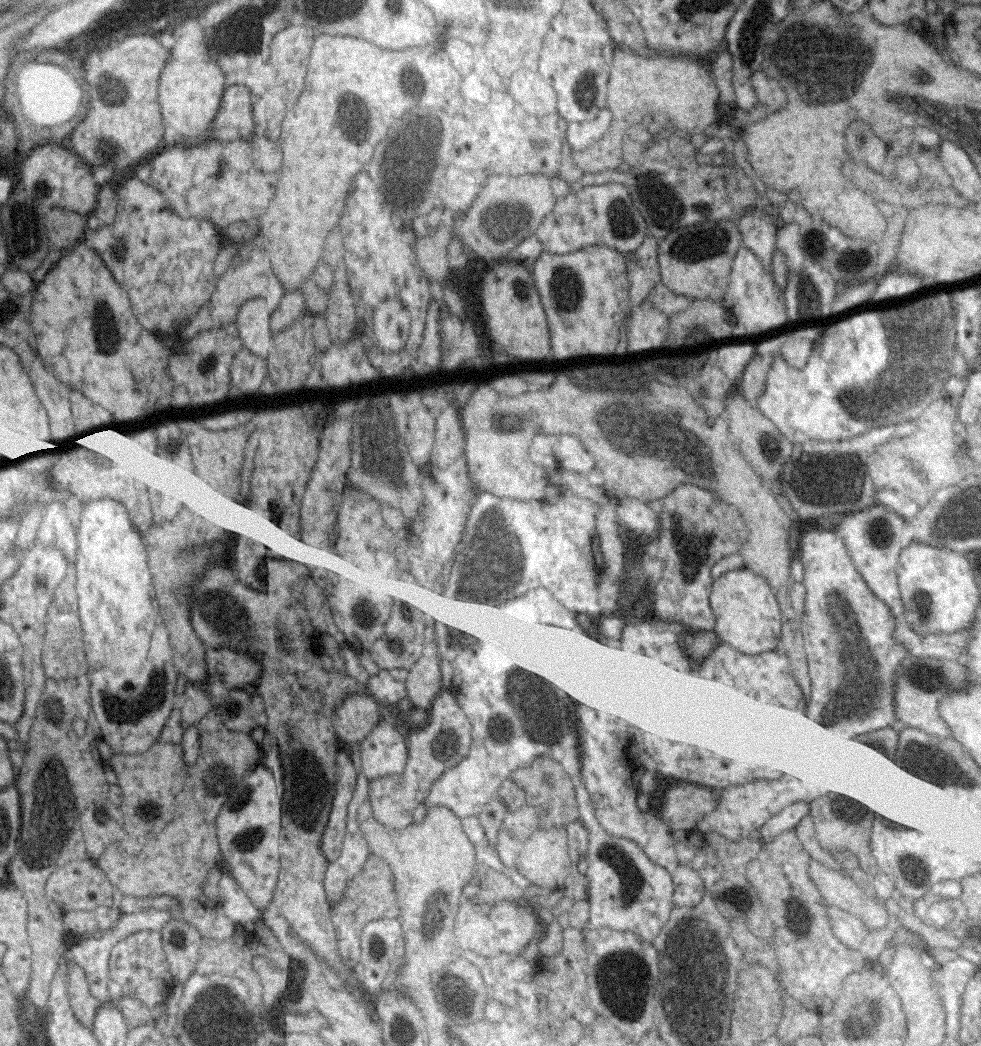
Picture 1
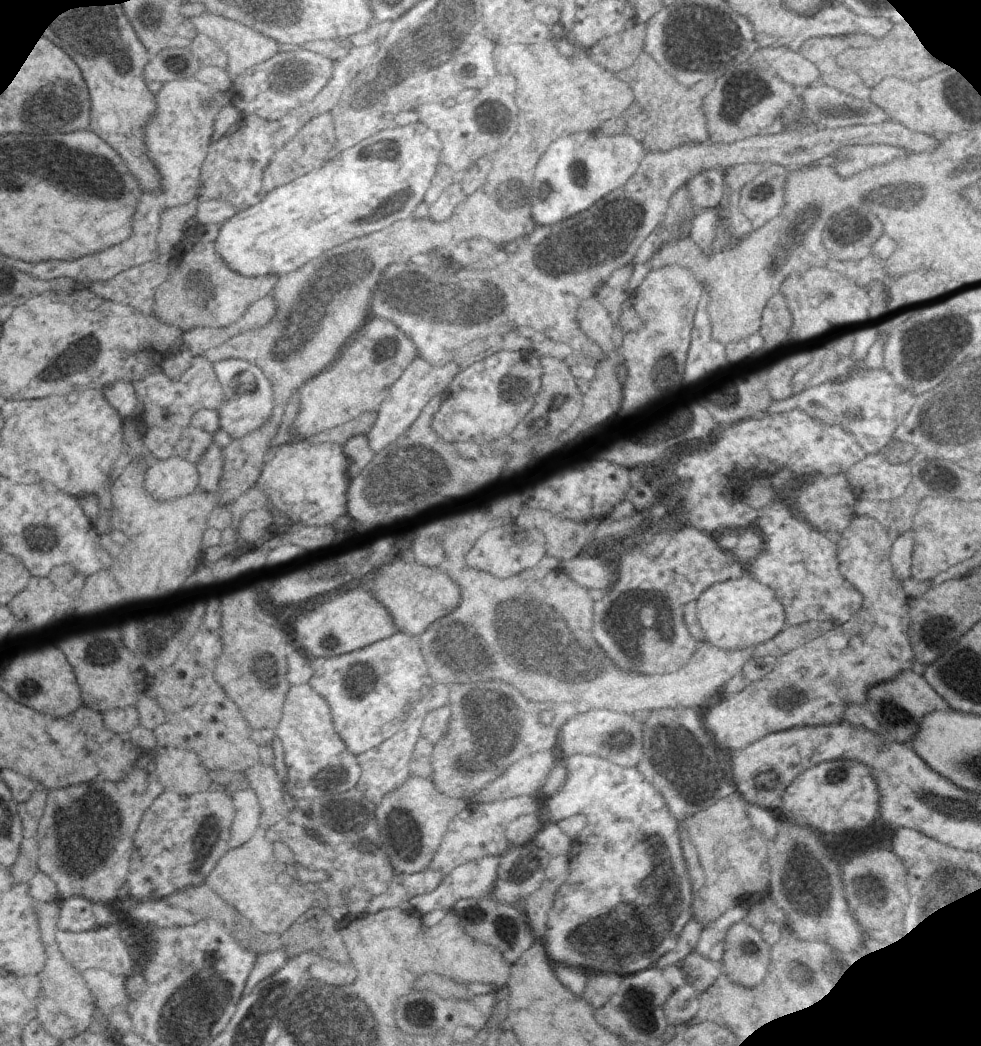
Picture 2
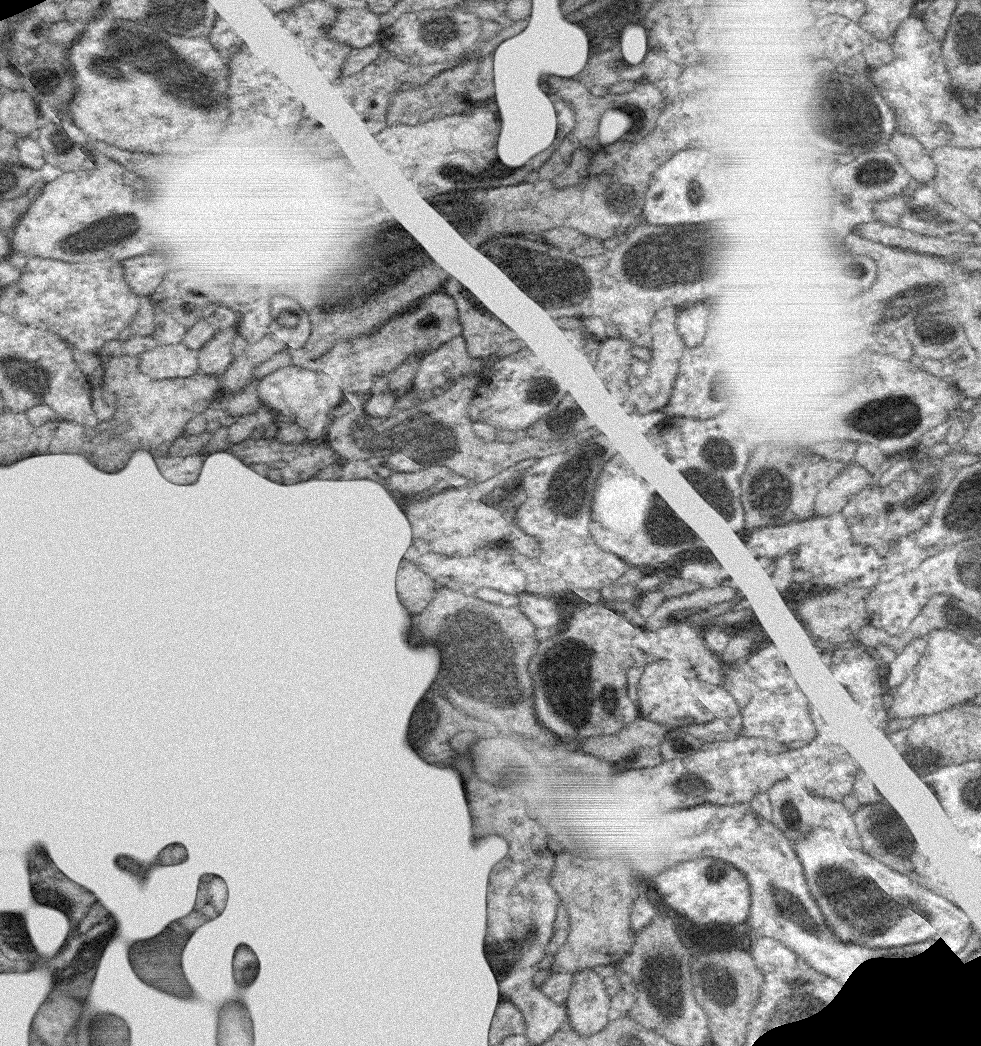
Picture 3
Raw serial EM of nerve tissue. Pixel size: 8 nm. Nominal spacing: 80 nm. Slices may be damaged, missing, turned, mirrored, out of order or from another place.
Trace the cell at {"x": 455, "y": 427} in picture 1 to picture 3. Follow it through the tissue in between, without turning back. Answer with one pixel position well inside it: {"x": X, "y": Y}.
{"x": 411, "y": 484}

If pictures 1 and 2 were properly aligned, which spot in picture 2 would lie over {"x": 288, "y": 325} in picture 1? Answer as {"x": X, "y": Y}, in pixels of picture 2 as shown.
{"x": 222, "y": 485}

